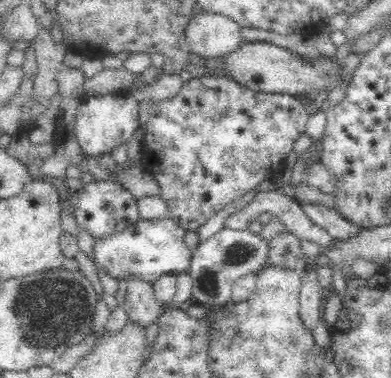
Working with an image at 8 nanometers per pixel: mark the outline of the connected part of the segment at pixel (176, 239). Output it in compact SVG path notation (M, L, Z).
M169 216L139 218L125 230L95 241L97 262L118 281L139 278L152 285L163 274L179 276L190 268L193 255L184 242L185 233L185 229Z

